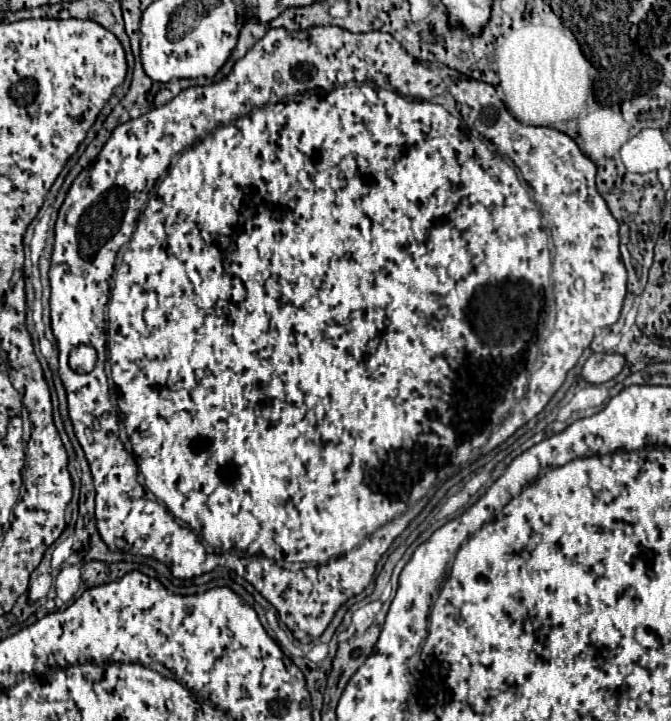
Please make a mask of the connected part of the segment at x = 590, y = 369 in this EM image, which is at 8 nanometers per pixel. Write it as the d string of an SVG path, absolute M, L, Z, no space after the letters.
M591 354L583 364L581 378L589 384L603 384L613 380L623 370L623 356L619 354Z

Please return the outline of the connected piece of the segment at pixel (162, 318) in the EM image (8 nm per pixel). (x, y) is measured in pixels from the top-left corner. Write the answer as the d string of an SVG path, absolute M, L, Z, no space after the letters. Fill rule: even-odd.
M313 26L313 28L307 28L307 30L299 30L299 32L289 32L289 30L285 30L285 28L275 28L275 30L269 30L269 32L267 32L267 34L265 34L265 38L263 38L263 40L259 40L259 42L257 42L257 44L255 44L255 46L253 46L253 48L251 48L251 50L249 50L249 52L247 52L247 54L245 54L245 56L243 56L243 58L241 58L241 60L237 60L237 62L235 62L235 66L233 66L233 70L231 70L231 72L229 72L229 76L225 76L225 78L223 78L223 80L221 80L221 82L215 82L215 84L211 84L211 86L193 86L193 88L187 88L187 90L183 90L183 92L181 92L181 94L177 94L177 96L175 96L175 98L173 98L173 100L171 100L171 102L167 102L167 104L163 104L163 106L159 106L159 108L153 108L153 110L151 110L151 112L147 112L147 114L143 114L143 116L139 116L139 118L135 118L135 120L129 120L129 122L125 122L125 124L121 124L121 126L117 126L117 128L115 128L115 130L113 130L113 134L111 134L111 138L109 138L109 140L107 140L107 144L105 144L105 146L103 146L103 150L101 150L101 152L99 152L99 156L97 156L97 162L91 162L91 164L89 164L89 166L87 166L87 170L85 170L85 168L83 168L83 170L81 170L81 174L79 174L79 176L77 176L77 178L75 178L75 182L73 182L73 184L71 184L71 188L69 188L69 192L67 192L67 198L65 198L65 202L63 202L63 206L61 206L61 210L59 210L59 216L57 216L57 224L55 224L55 246L53 246L53 256L51 256L51 266L50 266L50 268L49 268L49 272L48 272L48 277L49 277L49 282L50 282L50 289L51 289L51 292L50 292L50 316L51 316L51 328L53 328L53 334L55 334L55 340L57 340L57 348L59 348L59 378L61 378L61 380L63 380L63 386L65 386L65 390L66 390L66 396L67 396L67 405L68 405L68 414L69 414L69 418L71 418L71 422L73 422L73 430L74 430L74 432L75 432L75 436L77 436L77 440L79 440L79 444L81 444L81 446L83 446L83 450L85 450L85 456L87 456L87 462L89 462L89 468L91 468L91 474L93 474L93 484L95 484L95 492L97 492L97 496L95 496L95 516L97 516L97 530L99 530L99 534L101 534L101 538L103 538L103 542L105 542L105 544L107 544L107 546L109 546L109 548L111 548L111 550L123 550L123 552L131 552L131 554L141 554L141 556L151 556L151 558L155 558L155 560L159 560L159 562L163 562L163 564L167 564L167 566L169 566L169 570L171 570L171 572L173 572L173 576L175 576L175 578L193 578L193 576L201 576L201 574L205 574L205 572L209 572L209 570L213 570L213 568L215 568L215 566L225 566L225 568L231 568L231 570L235 570L235 572L237 572L237 574L239 574L239 576L241 576L241 578L245 578L245 580L247 580L247 582L251 582L251 584L253 584L253 586L255 586L255 588L257 588L257 590L259 590L259 592L261 592L261 594L263 594L263 596L265 596L265 598L267 598L267 600L269 600L269 602L271 602L271 604L273 604L273 606L275 606L275 608L277 608L277 612L279 612L279 618L281 618L281 622L283 622L283 624L285 624L285 626L287 626L287 628L289 628L289 630L291 630L291 632L293 632L293 636L295 636L295 638L297 638L297 640L301 640L301 638L305 638L305 636L311 636L311 638L319 638L319 636L321 636L321 634L323 634L323 632L325 632L325 628L327 628L327 626L329 626L329 622L331 622L331 618L333 618L333 616L335 616L335 612L337 612L337 610L339 610L339 608L341 608L341 606L343 606L343 604L345 604L345 602L347 602L347 600L349 600L349 598L353 598L353 596L357 596L357 594L361 594L361 592L363 592L363 590L365 590L365 588L367 588L367 586L369 586L369 582L371 582L371 580L373 580L373 574L375 574L375 566L377 566L377 562L379 562L379 558L381 558L381 556L383 556L383 552L387 552L387 548L389 548L389 546L391 546L391 542L393 542L393 540L395 540L395 538L397 538L397 536L399 536L399 534L401 534L401 532L403 532L403 530L405 530L405 528L407 528L407 524L411 524L411 520L413 520L413 518L415 518L415 516L417 516L417 514L419 514L419 512L421 512L421 510L423 510L423 508L425 508L425 504L427 504L427 502L429 502L429 500L431 500L431 498L433 498L433 492L435 492L435 490L437 490L437 486L439 486L439 484L441 484L441 482L443 482L443 484L445 484L445 482L447 482L447 480L449 480L449 478L451 478L451 476L455 476L455 474L457 474L457 472L459 472L459 470L461 470L461 466L463 466L463 464L469 464L469 462L473 462L473 460L477 460L477 458L479 458L479 456L477 456L477 454L479 454L479 452L483 452L483 450L493 450L493 448L495 448L495 446L499 446L499 444L503 444L503 442L505 442L505 440L507 440L507 438L509 438L509 436L511 436L511 434L513 434L513 432L515 432L515 430L517 430L517 428L521 428L521 426L523 426L523 424L527 424L527 422L529 422L529 420L531 420L531 418L535 418L535 416L537 416L537 412L541 412L541 408L543 408L543 406L547 406L547 402L549 402L549 400L551 400L551 398L553 398L553 394L555 394L555 392L557 392L557 388L559 388L559 386L561 386L561 384L563 384L563 380L565 380L565 376L567 376L567 372L569 372L569 370L571 370L571 368L573 368L573 366L575 366L575 364L577 364L577 360L579 360L579 356L581 356L581 354L583 354L583 350L585 350L585 348L587 348L587 346L589 346L589 344L591 344L591 340L593 340L593 336L595 336L595 330L597 330L597 328L607 328L607 326L613 326L613 324L615 324L615 322L617 322L617 320L619 320L619 314L621 314L621 306L623 306L623 298L625 298L625 288L627 288L627 272L625 272L625 266L623 266L623 264L621 264L621 254L619 254L619 226L617 226L617 220L615 220L615 218L613 218L613 216L611 216L611 212L609 212L609 208L607 208L607 204L605 204L605 200L603 200L603 198L601 198L601 196L599 196L599 192L597 192L597 188L595 188L595 170L597 170L597 168L595 168L595 164L593 164L593 162L591 162L591 160L589 160L589 158L587 158L587 156L585 156L585 154L583 154L583 152L581 152L581 148L579 148L579 146L577 146L577 142L575 142L575 140L573 140L573 138L569 138L569 136L567 136L567 134L565 134L565 132L559 132L559 130L555 130L555 128L543 128L543 126L525 126L525 124L521 124L521 122L517 122L517 120L515 120L515 118L513 118L513 116L511 116L511 114L509 114L509 110L507 110L507 108L505 108L505 106L503 106L503 102L501 102L501 100L499 100L499 98L497 98L497 92L495 92L495 88L493 88L493 86L489 86L489 84L485 84L485 82L477 82L477 80L469 80L469 78L461 78L461 76L459 76L459 74L457 74L457 72L455 72L455 70L451 70L451 68L445 68L445 66L435 66L435 64L431 64L431 62L419 62L419 60L415 60L415 58L413 58L413 56L411 56L411 54L407 54L407 52L405 52L405 50L403 50L403 46L401 46L401 44L399 44L399 42L397 42L397 40L395 40L395 38L393 38L393 36L391 36L391 34L385 34L385 32L367 32L367 34L353 34L353 32L349 32L349 30L345 30L345 28L339 28L339 26ZM443 94L453 94L453 98L455 98L455 104L457 104L457 106L455 106L455 108L457 108L457 112L459 112L459 116L461 116L461 118L455 118L455 116L453 116L453 114L449 114L449 112L447 112L447 110L445 110L445 108L443 108L443 106L441 106L441 104L433 104L433 102L431 102L431 100L433 100L433 98L437 98L437 96L443 96ZM475 132L477 132L477 134L479 134L479 136L481 136L481 138L485 138L485 140L487 140L487 142L489 142L489 144L493 144L493 146L495 146L495 148L487 148L487 144L483 144L483 140L479 140L479 136L475 136ZM507 286L509 286L509 290L511 290L511 292L513 292L513 298L515 298L515 302L513 302L513 304L515 304L515 316L507 316ZM107 304L109 304L109 324L107 324L107 328L105 328L105 308L106 308L106 306L107 306ZM105 334L107 334L107 354L109 354L109 362L111 362L111 376L113 376L113 382L115 382L115 386L117 386L117 392L119 392L119 394L121 394L121 396L117 396L117 404L119 404L119 414L121 414L121 422L123 422L123 426L125 426L125 432L127 432L127 436L129 436L129 442L131 442L131 446L133 446L133 456L131 456L131 454L129 454L129 452L127 452L127 450L125 450L125 446L123 446L123 444L115 444L115 446L109 446L109 432L105 432L105 430L103 430L103 390L109 390L109 384L107 384L107 376L105 376ZM79 344L89 344L89 346L93 346L93 348L95 348L95 350L97 350L97 366L95 366L95 370L93 370L93 372L91 372L91 374L77 374L77 372L73 372L73 370L71 370L71 368L69 368L69 362L67 362L67 358L69 358L69 352L71 352L71 350L73 350L73 348L75 348L75 346L79 346ZM93 420L99 420L99 422L101 422L101 430L93 430ZM87 428L91 428L91 430L93 430L93 442L89 442L89 438L87 438L87 434L85 434L85 430L87 430ZM97 460L103 460L103 468L107 468L107 472L109 472L109 476L111 476L111 480L119 480L119 484L123 484L123 488L113 488L113 490L111 490L111 488L103 488L103 484L109 484L109 476L107 476L107 472L101 472L101 474L99 474L99 462L97 462ZM139 472L141 472L141 474L143 474L143 478L145 478L145 488L147 488L147 490L149 490L149 492L151 492L151 494L153 494L153 496L155 496L155 498L147 498L147 492L145 492L145 488L143 488L143 486L141 486L141 484L139 484L139 482L137 482L137 474L139 474ZM401 514L403 514L403 526L401 526L401 522L397 522L397 528L395 528L395 524L393 524L393 520L395 520L395 518L397 518L397 516L401 516ZM181 524L185 524L185 526L189 526L189 528L191 528L191 530L193 530L193 532L187 532L187 530L185 530L185 526L183 526L183 530L181 530ZM251 556L265 556L265 558L269 558L269 560L249 560L249 558L251 558Z

